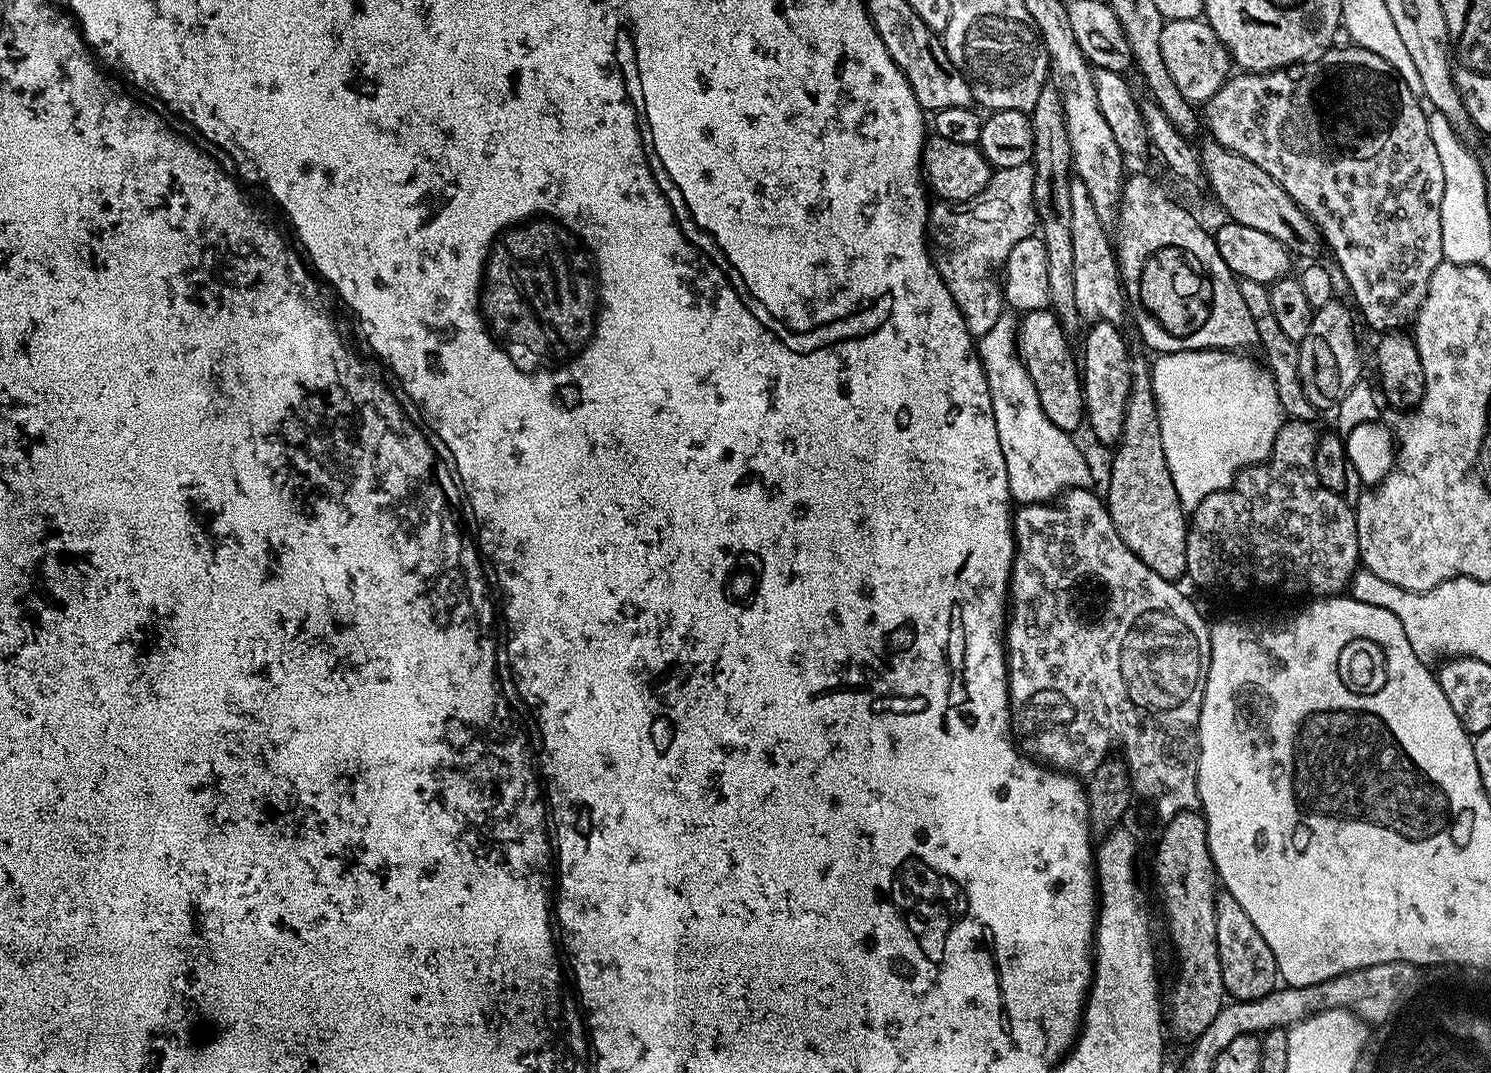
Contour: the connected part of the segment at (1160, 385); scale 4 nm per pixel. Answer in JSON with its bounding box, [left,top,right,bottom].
[1151,351,1286,514]

